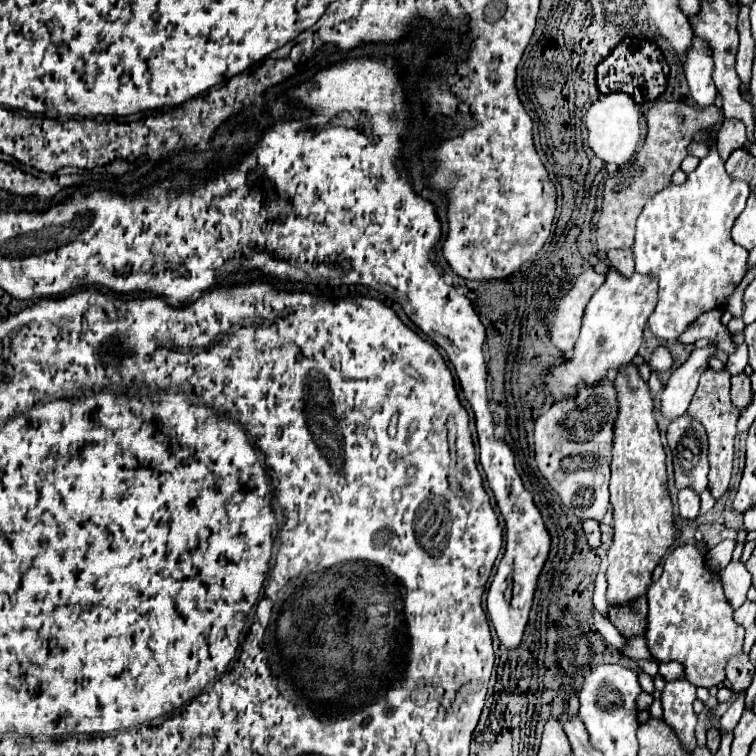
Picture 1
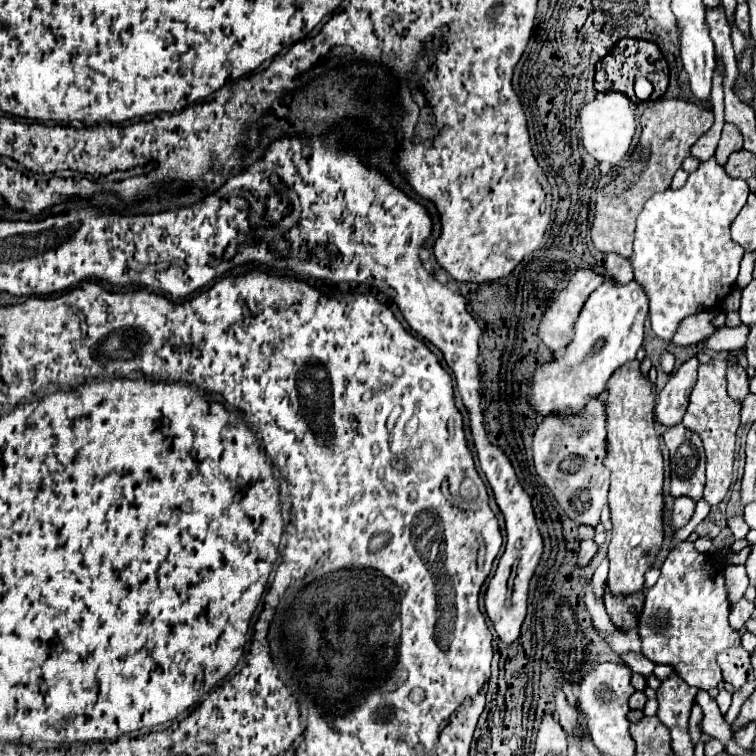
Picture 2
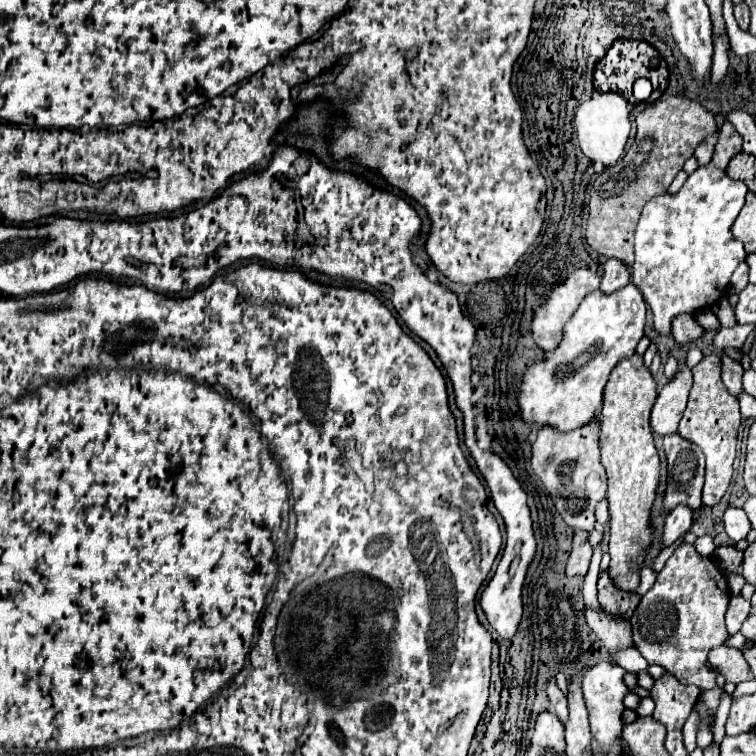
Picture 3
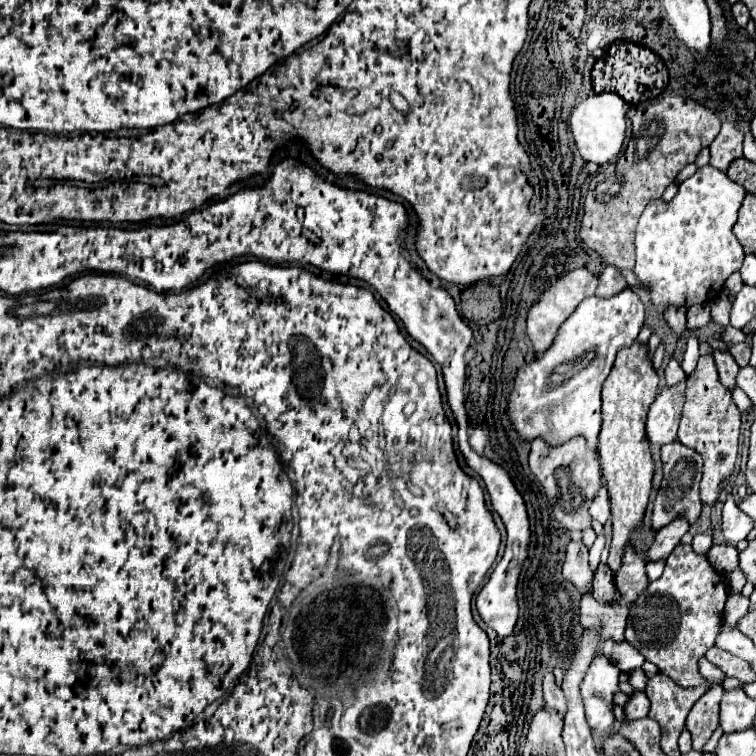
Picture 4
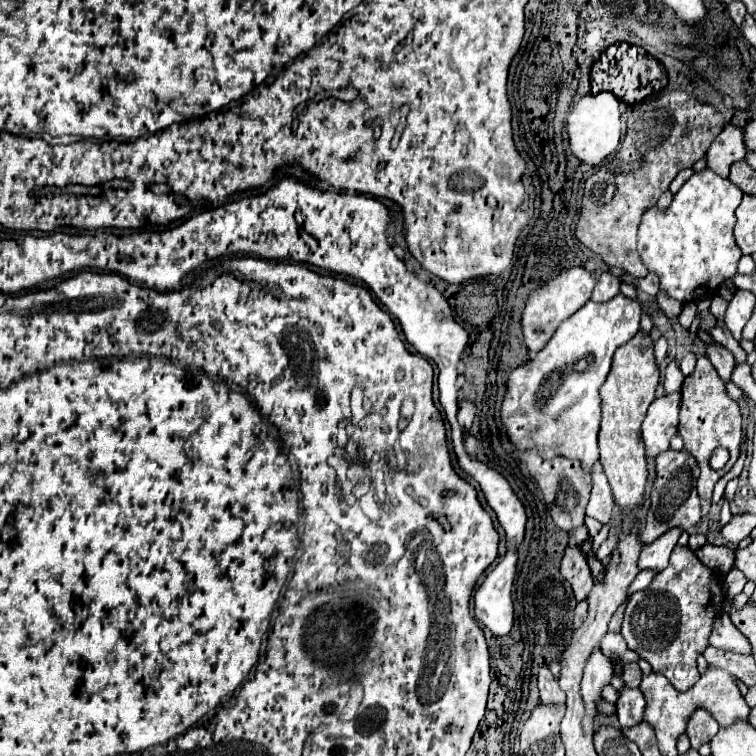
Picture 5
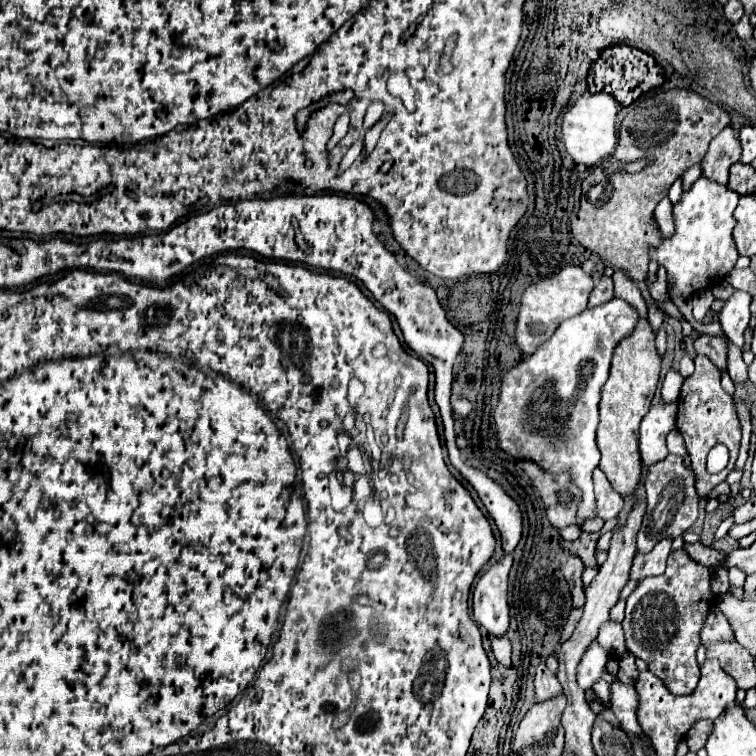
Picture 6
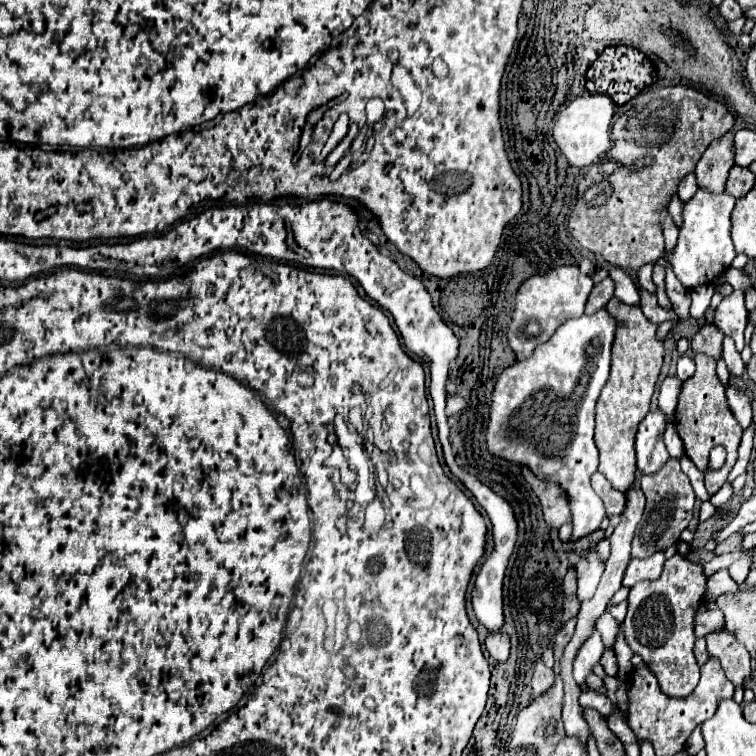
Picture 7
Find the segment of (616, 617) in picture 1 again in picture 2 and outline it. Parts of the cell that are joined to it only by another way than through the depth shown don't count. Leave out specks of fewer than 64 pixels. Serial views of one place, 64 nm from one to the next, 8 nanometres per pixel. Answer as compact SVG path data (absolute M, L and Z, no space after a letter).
M606 590L604 606L616 628L622 628L622 630L638 628L638 618L644 608L644 592L632 594L632 596L612 596Z

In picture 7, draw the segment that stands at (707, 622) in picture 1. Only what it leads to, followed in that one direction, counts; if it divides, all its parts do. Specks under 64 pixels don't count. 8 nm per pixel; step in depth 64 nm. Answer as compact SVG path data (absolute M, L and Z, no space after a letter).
M676 552L666 560L658 580L636 584L628 596L628 614L624 620L626 642L656 674L660 688L674 698L688 696L700 680L698 662L694 658L694 618L706 596L706 580L700 564L694 564Z

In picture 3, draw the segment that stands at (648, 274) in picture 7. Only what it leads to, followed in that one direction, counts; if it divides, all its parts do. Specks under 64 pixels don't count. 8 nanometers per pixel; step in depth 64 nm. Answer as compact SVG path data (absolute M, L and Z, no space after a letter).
M692 314L678 316L678 320L672 326L672 336L678 344L690 344L690 342L698 340L702 334L704 334L704 328L698 324L696 316L692 316Z

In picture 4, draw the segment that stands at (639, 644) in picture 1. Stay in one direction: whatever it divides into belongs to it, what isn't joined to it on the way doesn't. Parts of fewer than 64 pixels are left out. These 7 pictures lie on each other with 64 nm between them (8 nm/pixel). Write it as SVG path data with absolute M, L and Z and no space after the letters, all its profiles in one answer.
M584 595L580 602L580 624L584 628L598 628L602 642L624 642L628 606L610 606L597 602L592 595Z

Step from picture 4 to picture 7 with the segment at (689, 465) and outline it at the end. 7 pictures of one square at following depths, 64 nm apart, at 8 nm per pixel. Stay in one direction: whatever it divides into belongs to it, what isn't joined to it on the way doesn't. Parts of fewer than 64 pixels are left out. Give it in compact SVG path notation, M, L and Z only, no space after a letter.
M670 458L658 472L646 474L642 478L642 492L646 496L646 510L640 528L632 540L632 558L646 558L656 550L664 550L672 546L684 528L688 528L694 518L694 502L696 494L688 476L680 468L680 458Z

